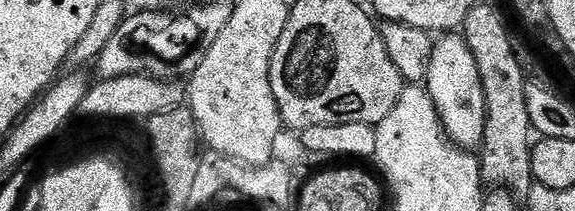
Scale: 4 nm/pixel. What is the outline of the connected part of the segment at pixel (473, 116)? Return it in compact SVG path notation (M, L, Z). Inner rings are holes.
M464 35L445 36L434 43L427 65L427 87L450 139L466 150L476 149L485 133L487 98L479 66Z

